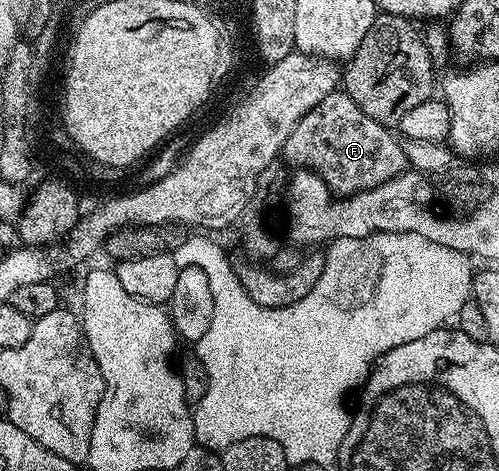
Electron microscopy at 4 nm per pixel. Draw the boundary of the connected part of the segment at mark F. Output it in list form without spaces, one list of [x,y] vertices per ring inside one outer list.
[[[343,90],[327,94],[319,106],[315,106],[291,130],[287,142],[281,148],[280,159],[290,169],[308,168],[317,172],[323,182],[338,197],[353,196],[357,192],[366,192],[400,172],[406,171],[407,163],[400,139],[392,136],[386,125],[367,118],[359,106]]]

